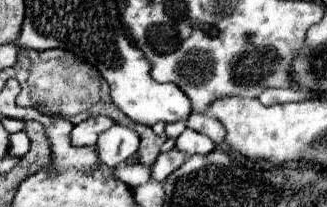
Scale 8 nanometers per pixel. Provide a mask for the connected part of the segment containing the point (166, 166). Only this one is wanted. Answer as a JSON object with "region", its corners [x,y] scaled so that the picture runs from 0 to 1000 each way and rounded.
{"region":[[[523,720],[517,739],[492,739],[492,749],[474,768],[474,787],[462,797],[462,865],[492,884],[517,836],[529,836],[535,816],[547,816],[547,807],[560,797],[566,758],[572,758],[572,749],[554,739],[554,729],[541,729],[541,720]]]}

